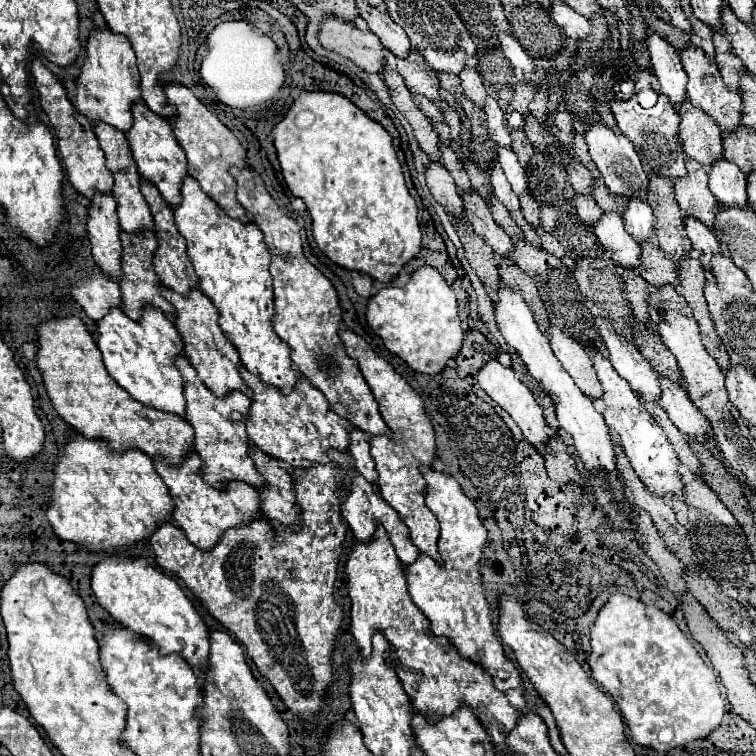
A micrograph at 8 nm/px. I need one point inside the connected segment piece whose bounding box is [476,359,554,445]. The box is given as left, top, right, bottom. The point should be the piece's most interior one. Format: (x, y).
(500, 382)

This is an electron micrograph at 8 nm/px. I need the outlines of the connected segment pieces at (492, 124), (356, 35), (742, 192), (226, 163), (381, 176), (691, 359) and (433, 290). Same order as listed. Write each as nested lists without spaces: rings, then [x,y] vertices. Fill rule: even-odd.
[[[488,97],[486,105],[484,105],[484,113],[486,113],[486,125],[488,125],[490,137],[498,145],[502,145],[506,149],[512,149],[512,137],[510,137],[510,131],[506,127],[506,113],[500,107],[494,107],[492,97]]]
[[[326,19],[320,27],[320,43],[326,49],[352,59],[366,73],[384,73],[388,49],[384,49],[370,31],[360,31],[342,19]]]
[[[726,159],[716,161],[710,169],[710,191],[724,207],[738,207],[742,209],[748,205],[746,193],[746,175],[740,171],[738,165],[732,165]]]
[[[166,83],[164,91],[168,101],[176,107],[176,115],[170,117],[170,123],[180,147],[188,157],[188,175],[194,177],[200,183],[202,191],[208,193],[208,197],[212,197],[230,217],[248,221],[244,207],[236,201],[236,181],[228,173],[230,165],[244,167],[246,153],[242,149],[242,143],[216,115],[210,113],[210,109],[188,87],[180,83]]]
[[[300,91],[300,97],[286,111],[284,119],[280,123],[276,123],[276,127],[272,129],[272,137],[274,137],[274,147],[278,151],[278,161],[280,161],[282,175],[286,179],[288,189],[292,191],[294,197],[300,197],[306,203],[306,207],[308,207],[308,211],[312,215],[312,233],[314,233],[316,245],[336,265],[368,273],[370,277],[374,277],[374,279],[378,279],[382,283],[388,283],[394,275],[398,275],[398,271],[402,269],[402,265],[406,261],[410,261],[420,251],[420,225],[418,225],[418,207],[416,207],[416,201],[412,199],[412,195],[408,193],[408,187],[406,187],[406,181],[404,181],[404,173],[402,173],[402,165],[398,161],[398,155],[396,155],[394,145],[392,145],[390,133],[380,123],[376,123],[374,119],[370,119],[364,111],[360,111],[360,107],[356,107],[342,93],[334,93],[334,91],[332,93],[330,91]]]
[[[672,287],[654,289],[654,293],[650,293],[650,297],[648,297],[648,305],[650,305],[648,313],[650,313],[654,325],[656,325],[658,333],[660,333],[662,343],[678,359],[678,365],[682,369],[684,387],[686,387],[688,397],[708,417],[708,421],[712,423],[714,435],[716,435],[718,425],[724,425],[724,421],[728,421],[728,405],[730,405],[730,411],[738,411],[738,409],[728,399],[728,393],[726,393],[726,387],[724,387],[724,373],[722,373],[722,369],[718,367],[716,359],[710,357],[708,351],[704,349],[704,343],[702,343],[696,319],[692,317],[690,305]]]
[[[430,265],[418,267],[404,287],[382,287],[366,307],[368,325],[378,333],[388,351],[402,357],[414,371],[436,375],[448,359],[456,357],[462,345],[462,327],[456,295],[444,277]]]

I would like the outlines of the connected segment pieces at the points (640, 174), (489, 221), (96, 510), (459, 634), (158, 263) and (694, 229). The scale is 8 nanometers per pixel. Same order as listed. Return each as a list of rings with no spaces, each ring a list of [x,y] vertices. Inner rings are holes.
[[[596,123],[596,125],[590,125],[590,129],[586,131],[586,143],[588,143],[588,151],[590,151],[590,157],[592,161],[596,163],[596,167],[600,169],[602,177],[604,177],[604,183],[606,187],[616,193],[616,195],[622,195],[622,197],[640,197],[640,201],[646,201],[648,197],[648,183],[650,183],[650,177],[646,175],[646,171],[642,169],[642,161],[632,145],[632,141],[628,141],[624,135]]]
[[[462,193],[462,199],[466,217],[472,223],[476,235],[480,235],[498,257],[508,257],[512,253],[512,239],[496,225],[488,203],[480,199],[478,193]]]
[[[72,431],[68,435],[64,451],[58,455],[52,473],[54,479],[46,517],[60,539],[76,541],[84,545],[88,551],[110,551],[110,549],[120,549],[124,545],[132,545],[148,537],[158,523],[172,519],[174,505],[170,499],[170,491],[156,473],[152,459],[140,449],[114,451],[104,439],[88,439],[82,433]]]
[[[420,465],[420,471],[428,483],[426,505],[436,515],[440,523],[438,551],[442,563],[436,563],[432,557],[420,553],[414,563],[404,567],[408,593],[416,607],[428,617],[434,635],[446,635],[464,653],[464,657],[480,663],[494,679],[496,689],[522,689],[520,673],[514,663],[504,655],[504,649],[494,633],[490,621],[490,607],[482,593],[482,581],[478,573],[478,561],[482,557],[482,545],[486,543],[486,529],[478,517],[478,509],[472,499],[468,499],[458,481],[434,469],[432,465]]]
[[[142,179],[140,181],[140,191],[144,195],[144,199],[148,201],[150,205],[150,211],[152,211],[152,217],[154,217],[154,233],[158,237],[158,249],[154,253],[154,271],[158,275],[158,279],[168,285],[170,289],[186,295],[192,287],[198,287],[198,281],[196,281],[196,273],[192,269],[192,263],[188,261],[188,255],[186,255],[186,241],[184,237],[178,233],[176,225],[174,225],[174,217],[172,217],[172,207],[164,201],[164,197],[160,195],[160,191],[156,189],[156,185],[152,185],[148,179]]]
[[[686,217],[684,225],[686,225],[688,239],[692,241],[692,249],[696,251],[694,255],[700,255],[702,267],[708,269],[708,273],[712,273],[710,257],[712,257],[712,253],[722,253],[722,245],[720,245],[718,237],[714,235],[712,229],[708,229],[706,225],[700,225],[700,221],[696,221],[696,219]]]

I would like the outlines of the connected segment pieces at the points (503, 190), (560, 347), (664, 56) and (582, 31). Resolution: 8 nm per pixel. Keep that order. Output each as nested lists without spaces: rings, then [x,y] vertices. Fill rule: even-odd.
[[[492,167],[490,175],[492,175],[490,181],[492,181],[492,189],[494,189],[496,199],[498,199],[508,211],[520,211],[518,195],[512,191],[512,187],[510,187],[510,183],[506,181],[502,169],[500,169],[500,167]]]
[[[550,327],[548,339],[550,339],[550,345],[554,349],[554,355],[560,359],[562,367],[574,379],[578,389],[594,401],[602,399],[604,389],[596,377],[592,359],[586,353],[586,349],[578,341],[574,341],[570,335],[566,335],[564,331],[560,331],[556,327]]]
[[[648,35],[646,45],[650,51],[654,75],[658,77],[658,81],[662,85],[662,93],[670,99],[672,107],[680,109],[680,105],[684,101],[688,101],[688,93],[686,93],[688,77],[682,69],[680,55],[670,45],[660,43],[662,47],[658,47],[658,43],[660,43],[658,35]]]
[[[552,3],[552,21],[568,41],[588,41],[592,37],[592,21],[570,9],[566,3]]]

